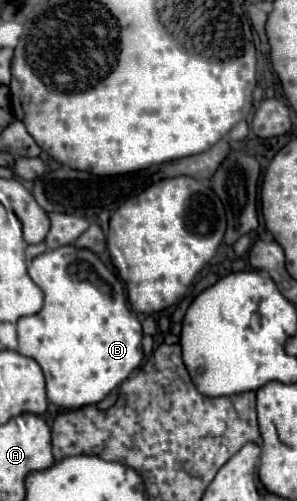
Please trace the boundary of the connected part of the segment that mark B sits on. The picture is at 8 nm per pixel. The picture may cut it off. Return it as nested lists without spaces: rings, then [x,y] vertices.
[[[74,245],[58,247],[34,257],[28,275],[42,289],[44,307],[36,315],[18,319],[18,353],[32,357],[42,367],[50,403],[64,409],[100,403],[134,369],[138,369],[144,359],[142,325],[126,305],[124,283],[98,259],[98,255]]]

